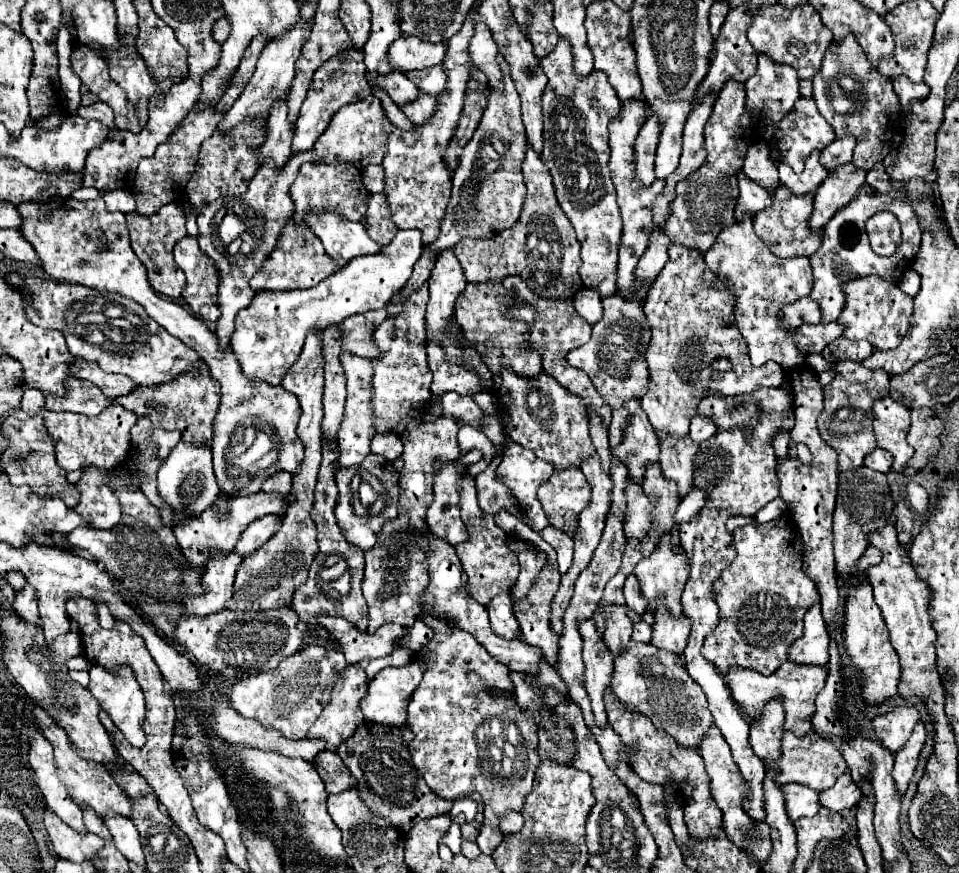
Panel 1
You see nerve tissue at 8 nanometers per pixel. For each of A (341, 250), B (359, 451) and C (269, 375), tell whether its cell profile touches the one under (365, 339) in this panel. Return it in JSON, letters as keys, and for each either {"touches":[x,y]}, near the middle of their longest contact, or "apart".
{"A":"apart","B":{"touches":[357,354]},"C":{"touches":[368,310]}}

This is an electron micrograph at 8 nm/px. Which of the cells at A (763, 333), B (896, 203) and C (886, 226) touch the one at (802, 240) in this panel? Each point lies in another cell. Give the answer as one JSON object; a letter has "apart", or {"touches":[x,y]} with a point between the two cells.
{"A":{"touches":[769,247]},"B":{"touches":[819,245]},"C":"apart"}

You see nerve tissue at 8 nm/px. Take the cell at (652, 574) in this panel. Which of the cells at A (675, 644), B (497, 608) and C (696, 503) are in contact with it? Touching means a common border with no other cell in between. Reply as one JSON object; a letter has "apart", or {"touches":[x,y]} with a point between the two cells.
{"A":{"touches":[669,613]},"B":"apart","C":{"touches":[670,544]}}

